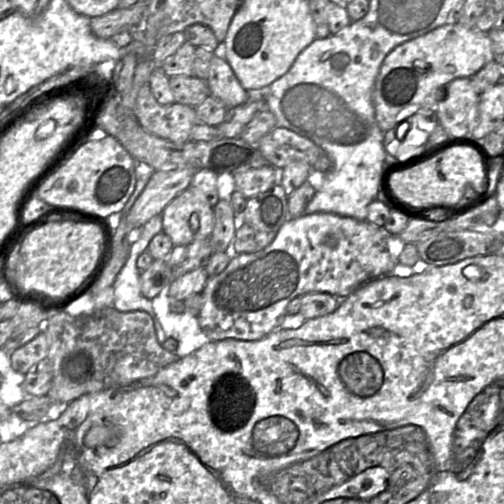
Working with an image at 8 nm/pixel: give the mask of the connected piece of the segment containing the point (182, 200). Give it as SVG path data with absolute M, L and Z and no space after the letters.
M188 187L162 212L162 229L174 246L210 239L215 224L214 208Z

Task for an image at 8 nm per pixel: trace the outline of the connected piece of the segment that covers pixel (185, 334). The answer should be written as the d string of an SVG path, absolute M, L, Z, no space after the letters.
M163 290L151 302L167 338L174 338L178 342L178 347L174 352L177 357L183 358L211 342L202 331L195 316L170 311L168 290Z

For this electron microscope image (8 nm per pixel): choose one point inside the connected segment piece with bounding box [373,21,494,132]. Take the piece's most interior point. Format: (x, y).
(416, 73)

